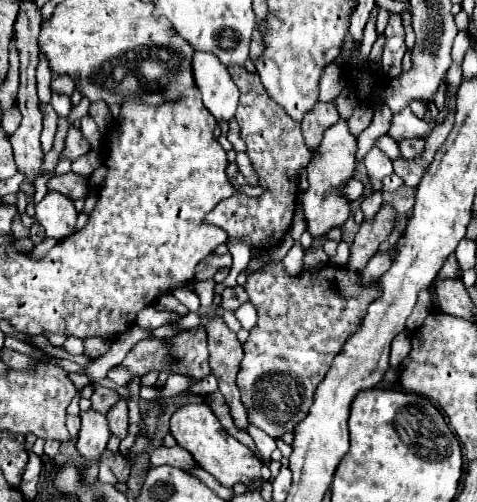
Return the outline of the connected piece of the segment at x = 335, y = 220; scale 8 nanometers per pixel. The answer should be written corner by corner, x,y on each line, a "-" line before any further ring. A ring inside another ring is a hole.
339,120
335,126
327,130
327,134
323,134
323,142
319,150
313,154
315,158
311,158
307,166
309,188
303,192
303,210
307,220
307,232
311,234
311,238
327,236
331,228
343,226
349,216
349,200
341,196
341,188
353,174
355,148
357,148
357,138
349,132
347,122

